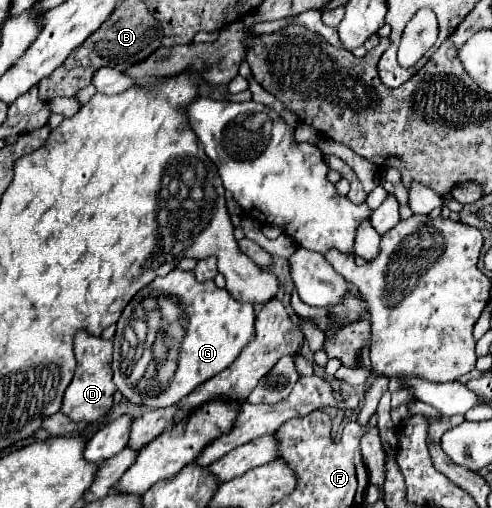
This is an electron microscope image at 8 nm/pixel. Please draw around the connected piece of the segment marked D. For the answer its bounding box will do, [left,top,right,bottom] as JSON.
[63,330,115,422]

